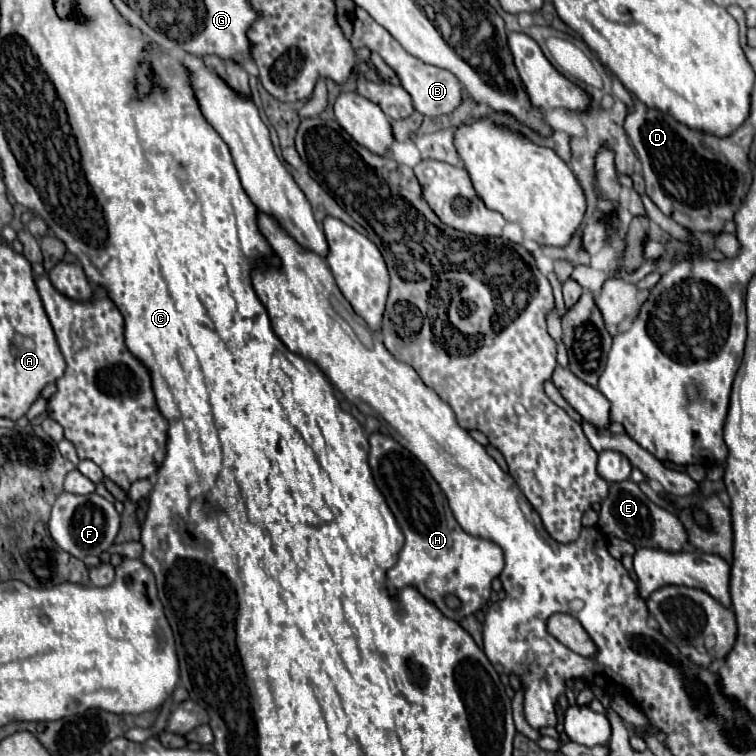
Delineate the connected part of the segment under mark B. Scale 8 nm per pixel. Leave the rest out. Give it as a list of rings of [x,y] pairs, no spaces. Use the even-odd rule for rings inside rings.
[[[355,7],[355,13],[353,13],[353,37],[351,37],[351,45],[353,49],[361,49],[361,47],[369,47],[371,51],[377,51],[383,61],[397,73],[397,77],[401,79],[401,85],[403,89],[411,95],[413,99],[413,107],[415,111],[419,111],[421,115],[427,115],[427,117],[439,117],[439,115],[445,115],[445,113],[451,113],[459,103],[461,103],[461,87],[459,87],[459,79],[451,73],[451,71],[445,71],[441,67],[433,67],[433,65],[427,65],[427,63],[421,63],[421,59],[409,55],[391,35],[385,27],[381,27],[379,23],[375,23],[371,19],[371,15],[361,9],[361,7]]]

